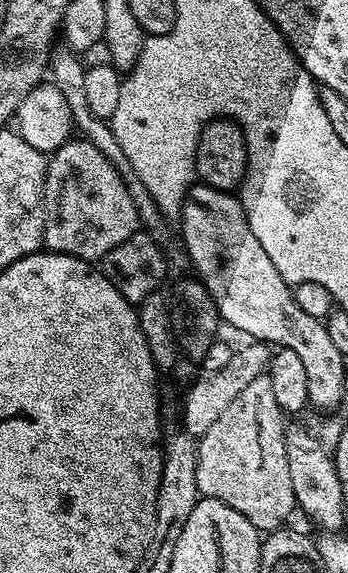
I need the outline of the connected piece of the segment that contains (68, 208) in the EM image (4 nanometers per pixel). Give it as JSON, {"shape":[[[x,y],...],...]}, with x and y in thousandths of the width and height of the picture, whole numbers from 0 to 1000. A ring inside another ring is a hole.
{"shape":[[[198,246],[175,253],[135,279],[135,307],[124,325],[124,431],[141,438],[161,438],[167,445],[284,455],[313,442],[313,435],[348,428],[348,421],[402,401],[405,387],[359,316],[302,274],[302,267],[290,267],[290,260],[279,260],[264,250],[216,248]]]}

